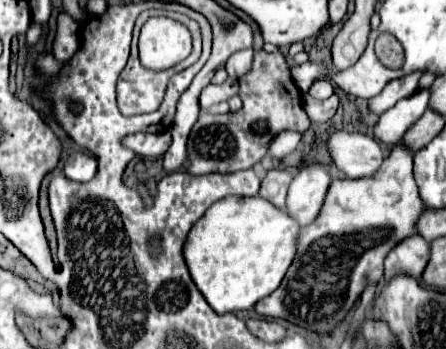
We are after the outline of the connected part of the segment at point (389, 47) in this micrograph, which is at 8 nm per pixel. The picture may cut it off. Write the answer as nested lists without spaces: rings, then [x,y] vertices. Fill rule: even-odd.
[[[381,33],[377,37],[375,53],[377,53],[379,61],[391,69],[403,65],[403,47],[397,43],[397,39],[391,33]]]

